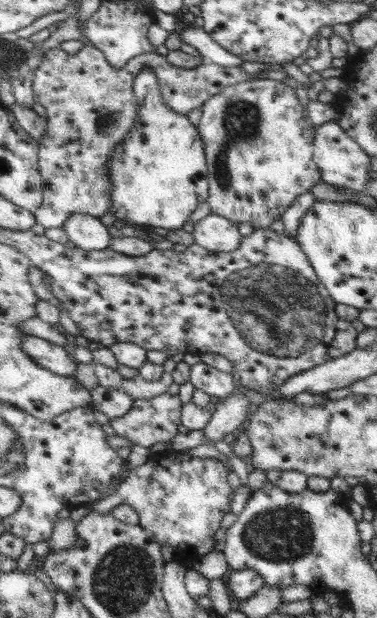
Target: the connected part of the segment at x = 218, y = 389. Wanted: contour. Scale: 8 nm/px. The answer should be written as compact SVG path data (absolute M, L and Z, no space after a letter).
M202 361L190 366L189 382L196 390L219 398L230 396L236 389L232 374L224 373Z

